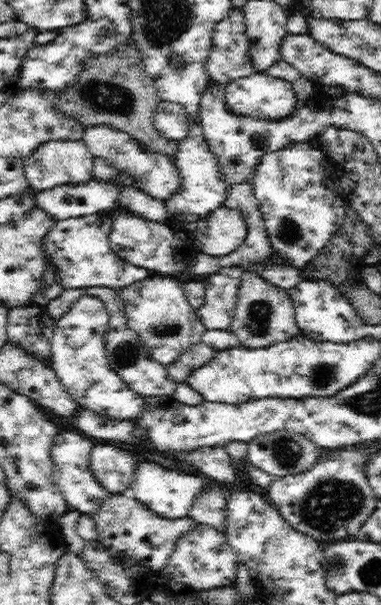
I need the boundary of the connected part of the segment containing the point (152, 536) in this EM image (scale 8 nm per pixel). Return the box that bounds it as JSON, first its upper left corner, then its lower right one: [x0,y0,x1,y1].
[90,493,198,571]

